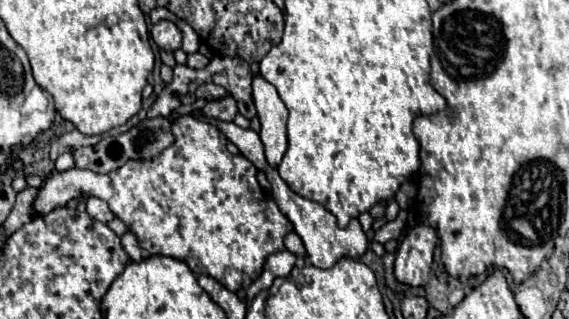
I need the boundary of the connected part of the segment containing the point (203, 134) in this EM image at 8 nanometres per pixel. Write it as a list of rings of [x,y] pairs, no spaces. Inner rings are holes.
[[[182,115],[172,123],[172,135],[176,141],[148,161],[132,159],[120,169],[104,175],[76,167],[58,173],[46,183],[44,189],[38,191],[34,209],[44,215],[56,207],[64,207],[72,199],[80,199],[82,195],[98,197],[106,201],[110,211],[126,223],[128,231],[136,235],[138,245],[144,251],[150,255],[168,255],[184,261],[194,275],[210,275],[228,291],[238,293],[262,275],[268,255],[284,251],[284,235],[294,231],[294,227],[278,209],[276,201],[262,191],[256,179],[258,169],[246,157],[232,155],[226,149],[226,137],[218,127],[198,121],[192,115]]]

